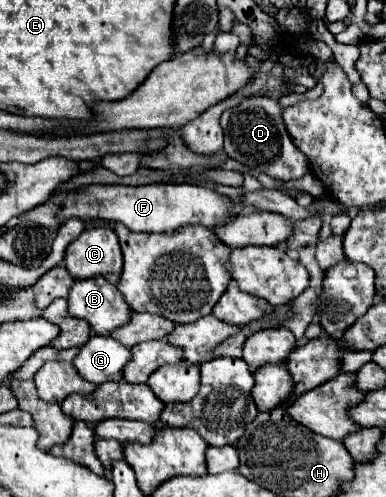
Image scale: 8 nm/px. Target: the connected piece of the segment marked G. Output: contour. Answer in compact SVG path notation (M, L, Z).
M92 335L74 357L72 365L78 375L94 385L106 381L120 381L122 367L130 361L132 353L128 347L116 343L108 335Z

